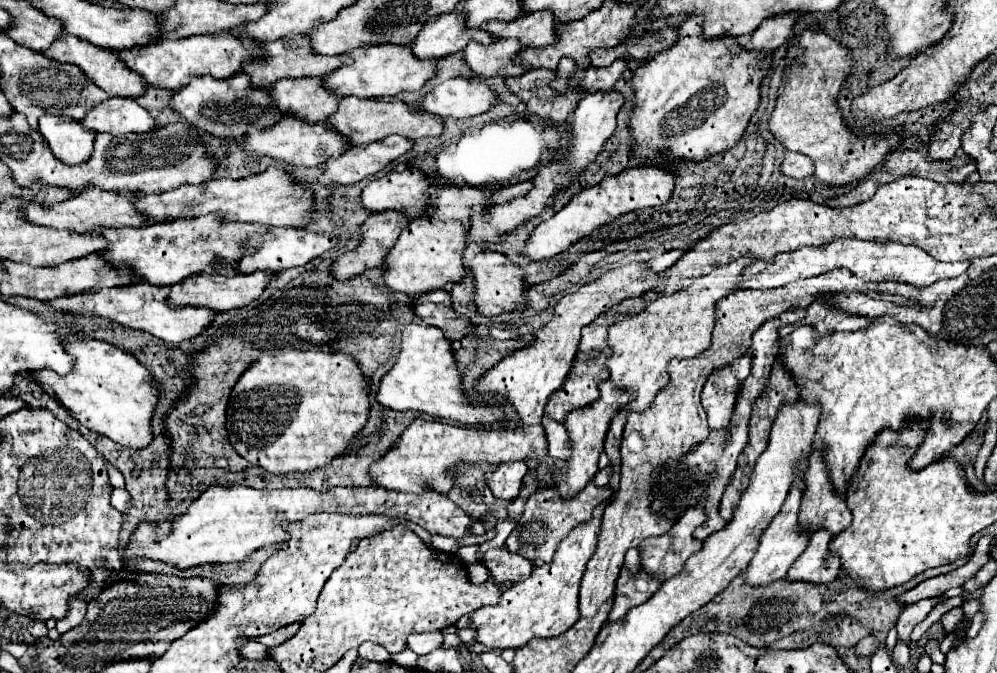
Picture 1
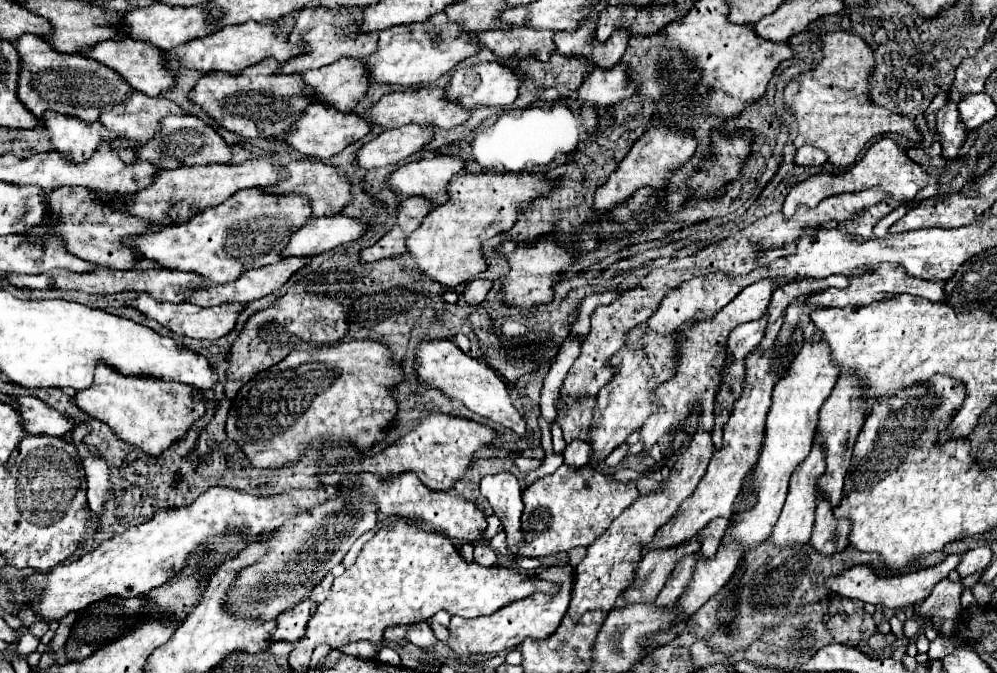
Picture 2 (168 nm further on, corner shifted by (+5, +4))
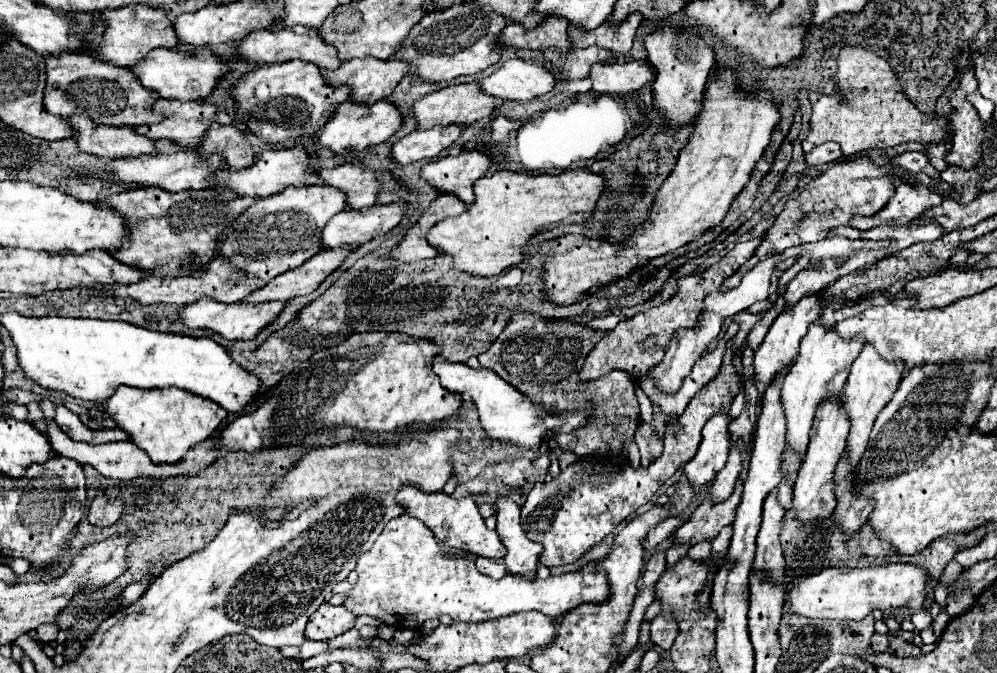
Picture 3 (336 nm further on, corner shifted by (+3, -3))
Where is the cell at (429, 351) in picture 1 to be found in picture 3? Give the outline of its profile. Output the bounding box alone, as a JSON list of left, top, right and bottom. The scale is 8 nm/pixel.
[434,362,586,450]

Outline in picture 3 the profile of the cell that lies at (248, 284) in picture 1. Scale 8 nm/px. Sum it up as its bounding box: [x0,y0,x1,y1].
[244,246,350,302]

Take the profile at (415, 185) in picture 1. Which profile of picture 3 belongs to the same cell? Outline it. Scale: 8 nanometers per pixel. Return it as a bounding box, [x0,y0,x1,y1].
[420,152,490,204]

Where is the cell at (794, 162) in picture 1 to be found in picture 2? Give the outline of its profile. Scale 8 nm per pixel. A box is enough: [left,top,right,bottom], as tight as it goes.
[794,145,828,167]

